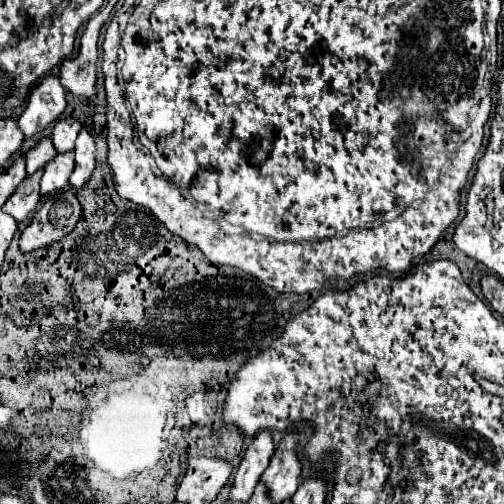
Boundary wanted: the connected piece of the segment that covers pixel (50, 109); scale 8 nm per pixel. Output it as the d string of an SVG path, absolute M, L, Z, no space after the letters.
M45 75L29 93L27 107L19 117L25 137L31 137L59 119L65 109L65 87L57 75Z

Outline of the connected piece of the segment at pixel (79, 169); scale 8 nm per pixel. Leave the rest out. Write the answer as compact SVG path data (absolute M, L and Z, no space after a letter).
M81 129L75 141L75 169L69 177L73 189L81 189L95 169L95 141L87 129Z

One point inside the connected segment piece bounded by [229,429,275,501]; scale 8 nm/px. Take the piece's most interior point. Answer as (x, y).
(256, 458)

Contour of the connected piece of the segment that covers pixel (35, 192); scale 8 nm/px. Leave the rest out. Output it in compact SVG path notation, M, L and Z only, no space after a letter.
M37 169L33 175L25 177L23 183L17 187L17 191L3 205L3 211L13 215L13 219L17 223L25 221L29 217L29 213L33 213L33 209L37 207L37 203L41 199L41 193L39 193L41 175L43 175L43 169Z

